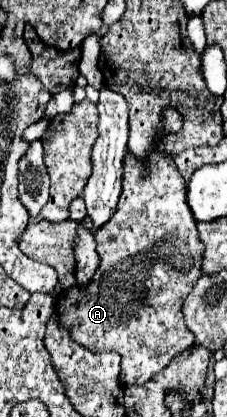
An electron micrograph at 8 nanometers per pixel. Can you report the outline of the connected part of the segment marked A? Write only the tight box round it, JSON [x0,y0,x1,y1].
[56,149,204,385]

